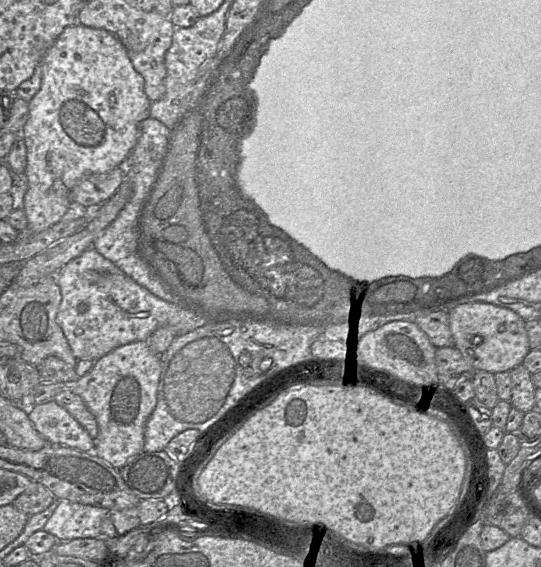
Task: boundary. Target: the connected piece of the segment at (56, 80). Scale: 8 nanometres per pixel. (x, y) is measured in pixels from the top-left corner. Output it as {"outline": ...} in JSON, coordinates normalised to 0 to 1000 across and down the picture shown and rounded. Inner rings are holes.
{"outline":[[[146,39],[120,48],[98,79],[81,95],[74,115],[78,120],[76,152],[70,162],[52,180],[54,205],[39,231],[50,268],[50,289],[44,307],[52,323],[50,333],[39,347],[39,369],[43,369],[48,377],[52,399],[46,407],[37,411],[37,416],[65,414],[109,392],[116,381],[133,377],[139,365],[131,353],[131,335],[152,312],[166,307],[194,305],[218,293],[231,295],[235,280],[253,252],[259,217],[277,205],[279,178],[268,166],[266,138],[246,118],[235,88],[224,72],[213,62],[192,51],[161,48]]]}

